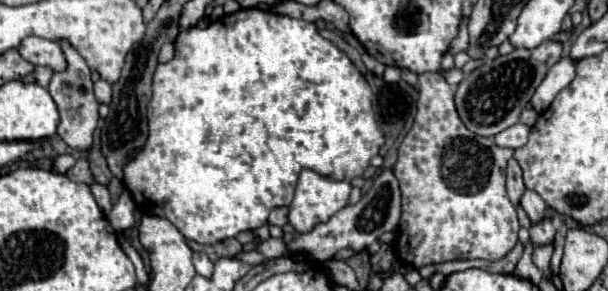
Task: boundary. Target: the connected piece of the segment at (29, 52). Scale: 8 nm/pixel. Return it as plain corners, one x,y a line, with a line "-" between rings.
30,36
20,44
18,52
28,62
32,62
36,66
50,66
54,72
64,72
68,66
62,48
56,42
46,40
46,38

